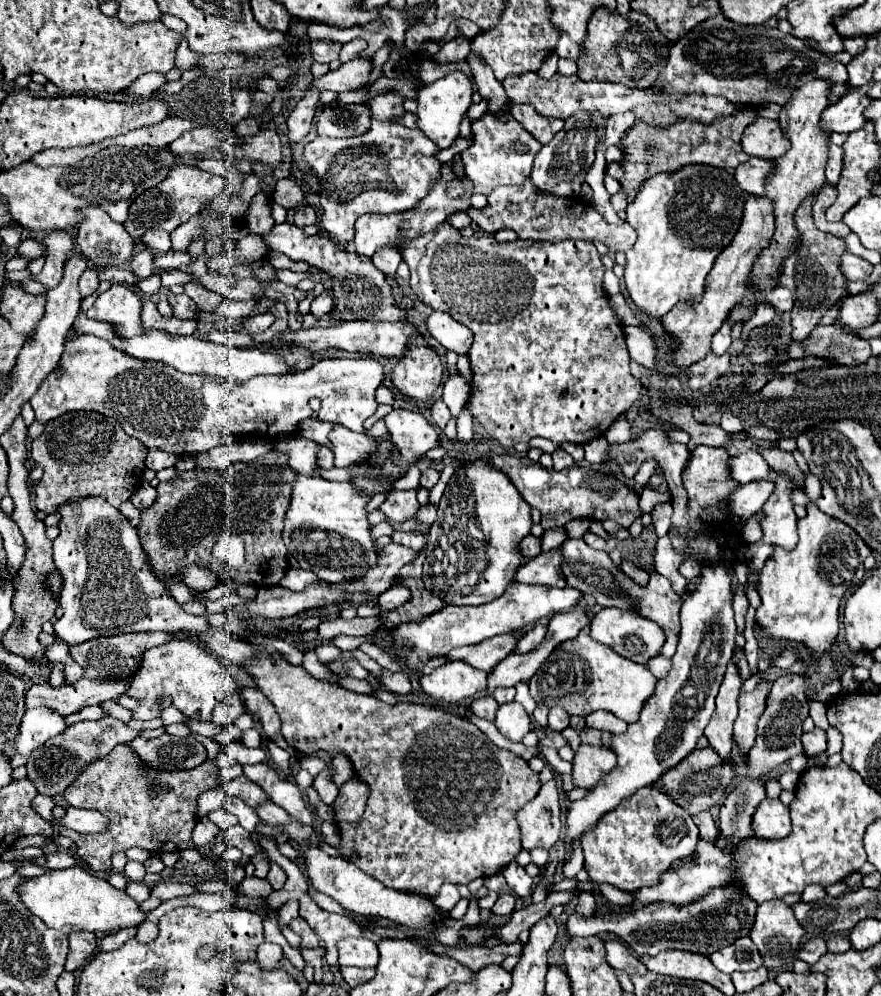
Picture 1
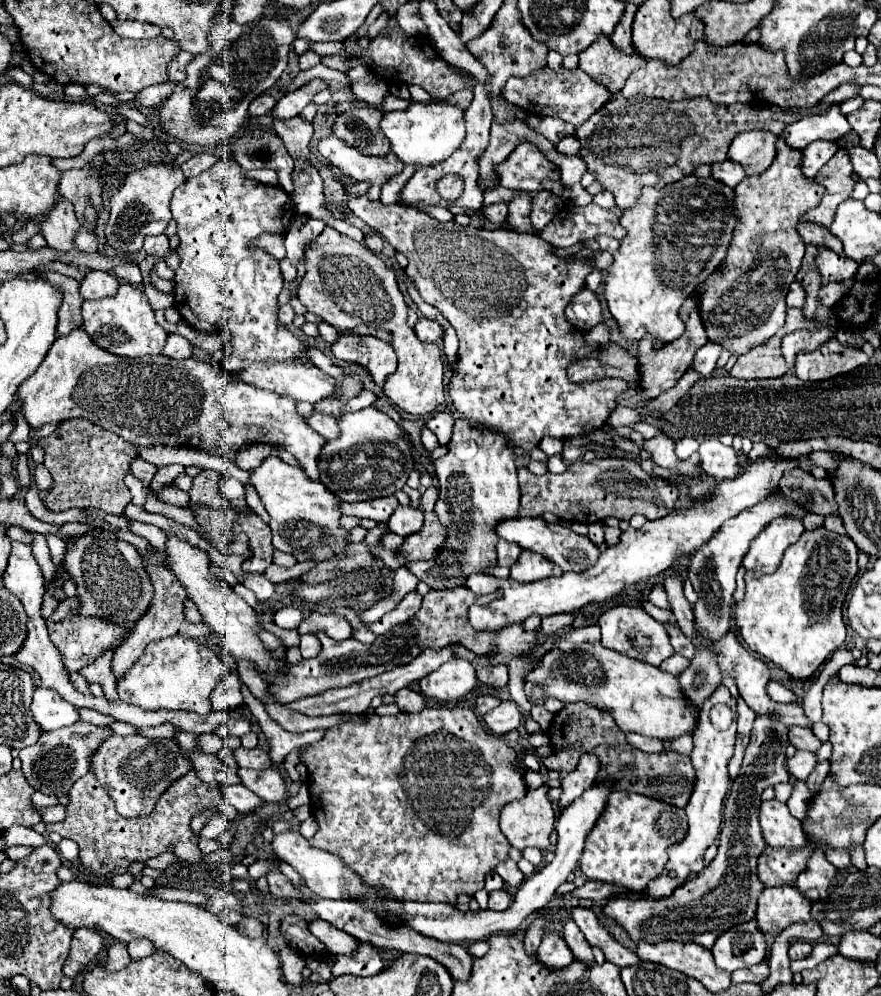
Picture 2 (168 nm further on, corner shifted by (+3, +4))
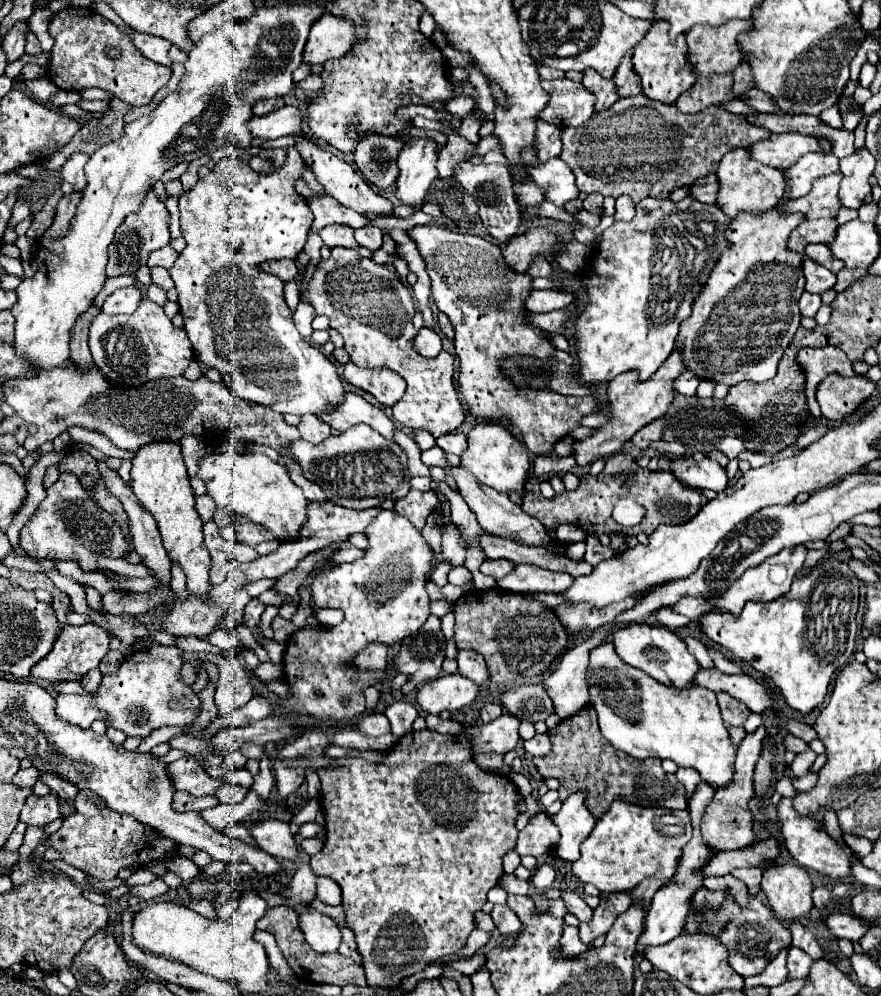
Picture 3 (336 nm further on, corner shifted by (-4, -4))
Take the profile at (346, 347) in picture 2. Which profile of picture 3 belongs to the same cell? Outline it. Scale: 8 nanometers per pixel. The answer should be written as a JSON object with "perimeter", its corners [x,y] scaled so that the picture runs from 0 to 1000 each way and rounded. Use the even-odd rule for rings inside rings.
{"perimeter":[[[394,364],[389,366],[389,379],[394,385],[421,395],[435,409],[448,407],[460,395],[460,383],[442,370],[412,370]]]}

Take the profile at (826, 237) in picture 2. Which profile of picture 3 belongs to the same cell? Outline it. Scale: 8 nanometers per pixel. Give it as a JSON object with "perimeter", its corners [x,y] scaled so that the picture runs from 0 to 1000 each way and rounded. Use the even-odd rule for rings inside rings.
{"perimeter":[[[930,244],[930,246],[916,246],[916,248],[914,248],[914,256],[916,256],[918,260],[923,260],[925,264],[939,268],[939,270],[946,272],[946,274],[952,274],[952,272],[957,270],[957,262],[948,260],[946,254],[941,252],[941,248],[934,246],[934,244]]]}

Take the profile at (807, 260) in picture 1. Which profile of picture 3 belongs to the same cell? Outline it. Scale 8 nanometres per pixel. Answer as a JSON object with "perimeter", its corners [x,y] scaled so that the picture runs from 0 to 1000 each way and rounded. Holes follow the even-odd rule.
{"perimeter":[[[934,348],[934,350],[909,350],[905,356],[905,362],[914,374],[916,387],[914,387],[914,397],[918,405],[918,413],[925,421],[932,421],[932,413],[925,401],[925,393],[930,385],[941,377],[941,374],[955,374],[955,379],[968,379],[968,368],[961,356],[948,348]]]}

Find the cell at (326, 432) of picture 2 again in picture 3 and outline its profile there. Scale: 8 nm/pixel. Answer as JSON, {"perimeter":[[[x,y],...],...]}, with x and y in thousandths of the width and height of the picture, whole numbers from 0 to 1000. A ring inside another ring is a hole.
{"perimeter":[[[344,417],[337,431],[342,435],[342,441],[346,441],[351,445],[358,445],[358,447],[369,443],[376,437],[376,429],[358,417]]]}

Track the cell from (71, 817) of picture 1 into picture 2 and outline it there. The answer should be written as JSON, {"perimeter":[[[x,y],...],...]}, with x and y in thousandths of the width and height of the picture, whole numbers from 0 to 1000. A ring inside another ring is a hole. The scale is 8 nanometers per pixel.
{"perimeter":[[[61,808],[61,810],[43,810],[48,824],[52,827],[68,826],[75,822],[75,810],[73,808]]]}

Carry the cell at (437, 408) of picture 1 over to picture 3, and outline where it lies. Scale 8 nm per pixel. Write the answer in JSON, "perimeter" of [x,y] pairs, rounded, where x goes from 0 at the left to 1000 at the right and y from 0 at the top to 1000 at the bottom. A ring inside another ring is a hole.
{"perimeter":[[[510,435],[496,441],[496,447],[505,453],[505,455],[514,455],[514,457],[523,457],[530,451],[530,439],[526,435]]]}

